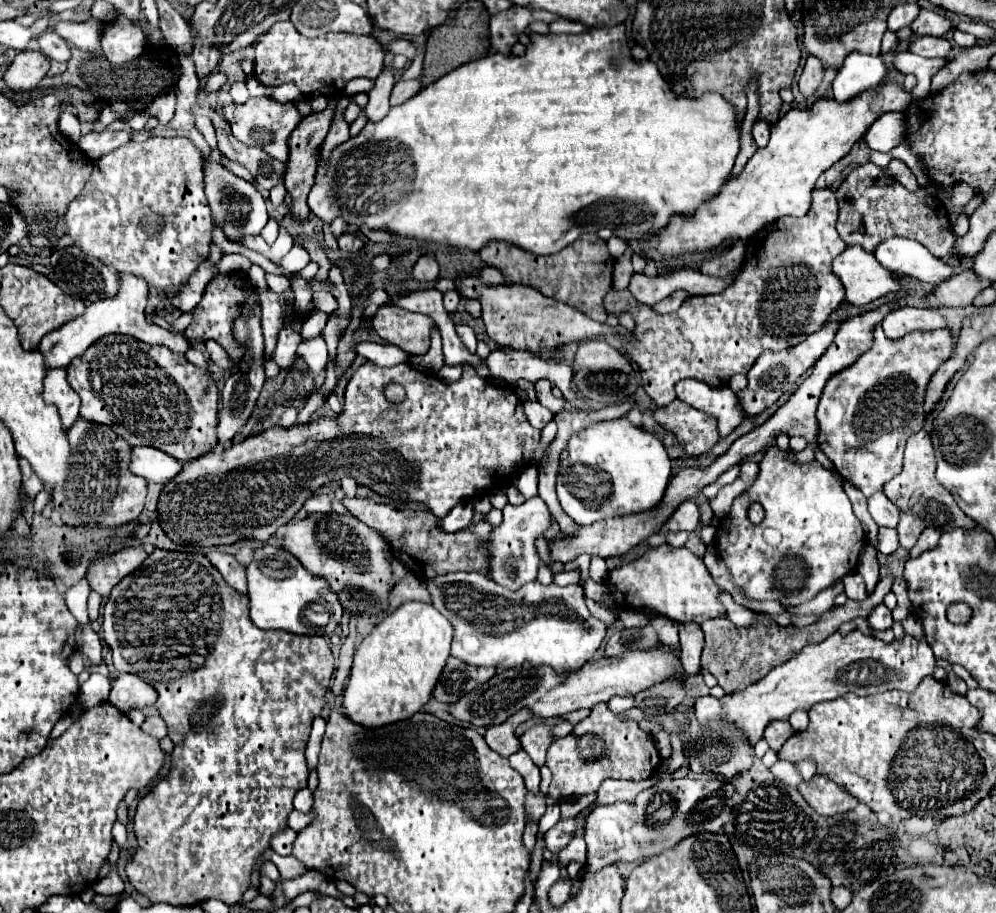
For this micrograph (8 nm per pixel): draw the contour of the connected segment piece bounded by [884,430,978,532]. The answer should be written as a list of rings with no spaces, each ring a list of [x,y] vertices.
[[[920,430],[918,434],[908,438],[906,452],[904,452],[904,470],[884,486],[884,494],[902,512],[916,512],[926,520],[928,526],[942,526],[942,532],[948,532],[958,526],[960,528],[976,528],[978,524],[960,510],[954,496],[936,480],[934,472],[936,472],[936,456],[934,456],[932,440],[930,440],[928,432]]]

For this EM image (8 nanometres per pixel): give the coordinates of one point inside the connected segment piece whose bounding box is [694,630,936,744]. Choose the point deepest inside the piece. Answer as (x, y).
(813, 676)

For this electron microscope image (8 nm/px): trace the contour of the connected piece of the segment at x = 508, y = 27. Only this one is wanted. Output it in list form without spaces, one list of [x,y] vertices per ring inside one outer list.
[[[512,6],[504,12],[498,12],[490,18],[490,42],[492,48],[504,54],[510,54],[512,46],[518,42],[518,34],[526,32],[532,20],[544,20],[550,24],[556,16],[544,10],[530,10],[522,6]]]

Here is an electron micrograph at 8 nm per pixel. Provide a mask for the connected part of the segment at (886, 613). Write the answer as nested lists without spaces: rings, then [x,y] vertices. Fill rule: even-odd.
[[[878,604],[878,606],[870,612],[868,622],[872,624],[874,630],[886,630],[886,628],[892,626],[892,614],[890,614],[890,610],[888,610],[884,604]]]

